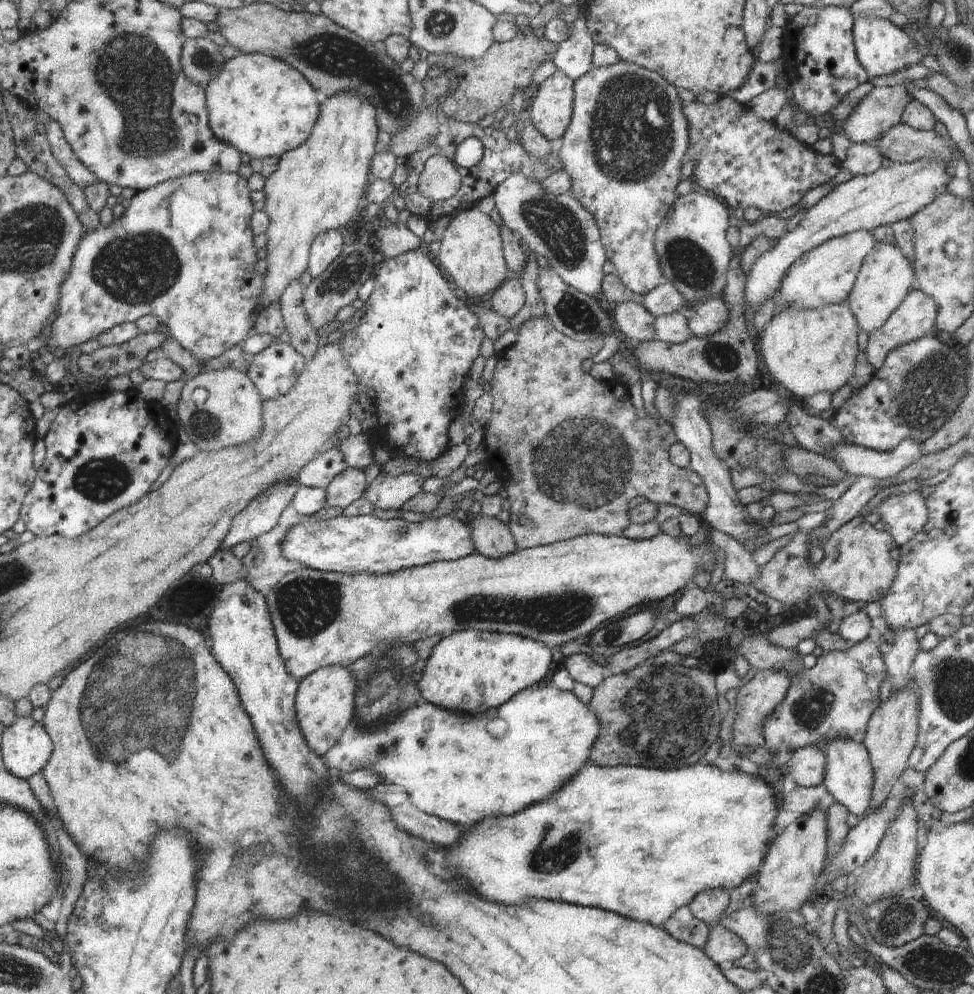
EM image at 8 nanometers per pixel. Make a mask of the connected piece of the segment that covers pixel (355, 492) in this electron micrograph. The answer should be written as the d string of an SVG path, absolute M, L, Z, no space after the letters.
M346 468L327 487L325 508L342 508L356 502L366 492L366 475L362 468Z

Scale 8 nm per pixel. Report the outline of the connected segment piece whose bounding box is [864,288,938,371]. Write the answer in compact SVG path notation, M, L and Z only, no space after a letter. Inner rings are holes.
M918 288L914 292L910 292L904 302L892 312L892 315L884 322L884 326L879 330L874 330L870 333L870 338L868 340L868 348L864 352L868 363L876 370L880 370L884 365L886 356L908 344L908 342L914 342L924 338L928 335L935 333L935 321L938 314L938 306L936 302L932 301L932 298L928 298L924 292L920 291Z

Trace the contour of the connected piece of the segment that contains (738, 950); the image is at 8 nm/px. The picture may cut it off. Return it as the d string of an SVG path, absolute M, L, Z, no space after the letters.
M723 924L710 929L710 936L706 942L705 953L716 964L722 962L736 962L748 953L746 943L739 935L728 930Z

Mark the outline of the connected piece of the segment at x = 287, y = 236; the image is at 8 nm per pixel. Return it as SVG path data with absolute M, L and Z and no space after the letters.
M341 92L329 97L326 103L320 104L318 120L308 140L280 157L276 172L266 179L263 189L266 196L263 212L268 214L270 226L266 230L266 238L268 238L265 246L266 258L261 264L264 284L262 284L258 310L262 311L266 306L279 302L286 286L300 279L304 270L307 270L310 250L318 234L323 234L324 230L332 230L332 228L341 229L357 213L360 200L365 196L364 187L368 184L378 131L374 107L360 95Z

